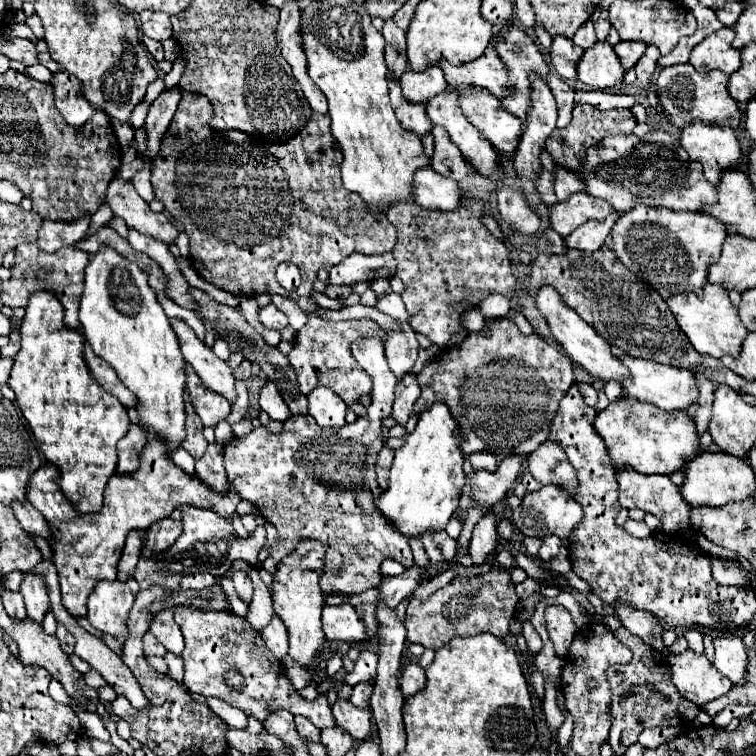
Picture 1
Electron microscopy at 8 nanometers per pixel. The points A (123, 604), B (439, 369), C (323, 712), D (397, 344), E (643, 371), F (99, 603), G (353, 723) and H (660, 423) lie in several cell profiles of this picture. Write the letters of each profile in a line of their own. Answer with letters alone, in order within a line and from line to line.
A F
B
C
D
E
G
H

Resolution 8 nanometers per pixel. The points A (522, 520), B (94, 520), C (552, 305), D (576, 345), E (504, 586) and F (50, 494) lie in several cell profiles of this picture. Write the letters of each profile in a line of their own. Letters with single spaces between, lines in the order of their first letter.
A
B F
C D
E

